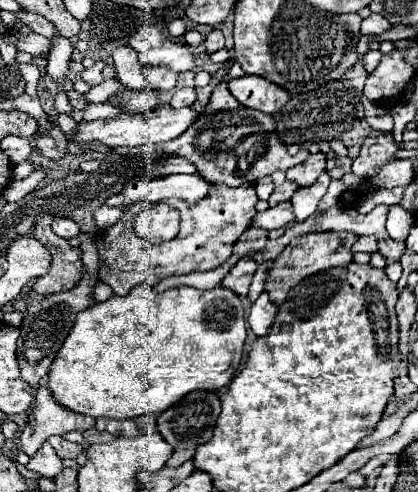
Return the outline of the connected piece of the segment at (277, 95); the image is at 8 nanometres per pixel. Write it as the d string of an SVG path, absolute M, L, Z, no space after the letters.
M245 74L241 78L233 78L229 82L229 90L243 106L257 108L265 114L279 112L289 100L287 90L283 90L277 84L271 84L261 76Z

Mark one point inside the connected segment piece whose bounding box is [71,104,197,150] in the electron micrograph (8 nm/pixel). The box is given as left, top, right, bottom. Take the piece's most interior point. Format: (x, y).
(167, 123)

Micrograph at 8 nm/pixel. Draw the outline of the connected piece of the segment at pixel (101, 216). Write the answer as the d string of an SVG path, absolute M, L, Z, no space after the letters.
M101 206L99 210L95 210L95 220L99 230L105 230L109 226L113 226L123 214L123 208L115 208L115 206Z

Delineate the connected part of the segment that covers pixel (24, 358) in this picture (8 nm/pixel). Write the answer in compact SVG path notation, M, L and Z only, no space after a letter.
M79 234L77 238L81 240L81 252L83 252L83 270L85 270L83 280L67 292L57 292L57 294L45 296L41 300L31 300L25 310L23 322L19 326L21 336L17 340L17 360L21 366L23 380L29 382L33 388L37 388L39 384L43 384L47 380L47 370L49 370L51 362L55 360L55 354L59 352L61 344L65 342L69 330L73 328L75 316L93 304L93 288L97 284L97 270L99 270L95 238L91 234Z

